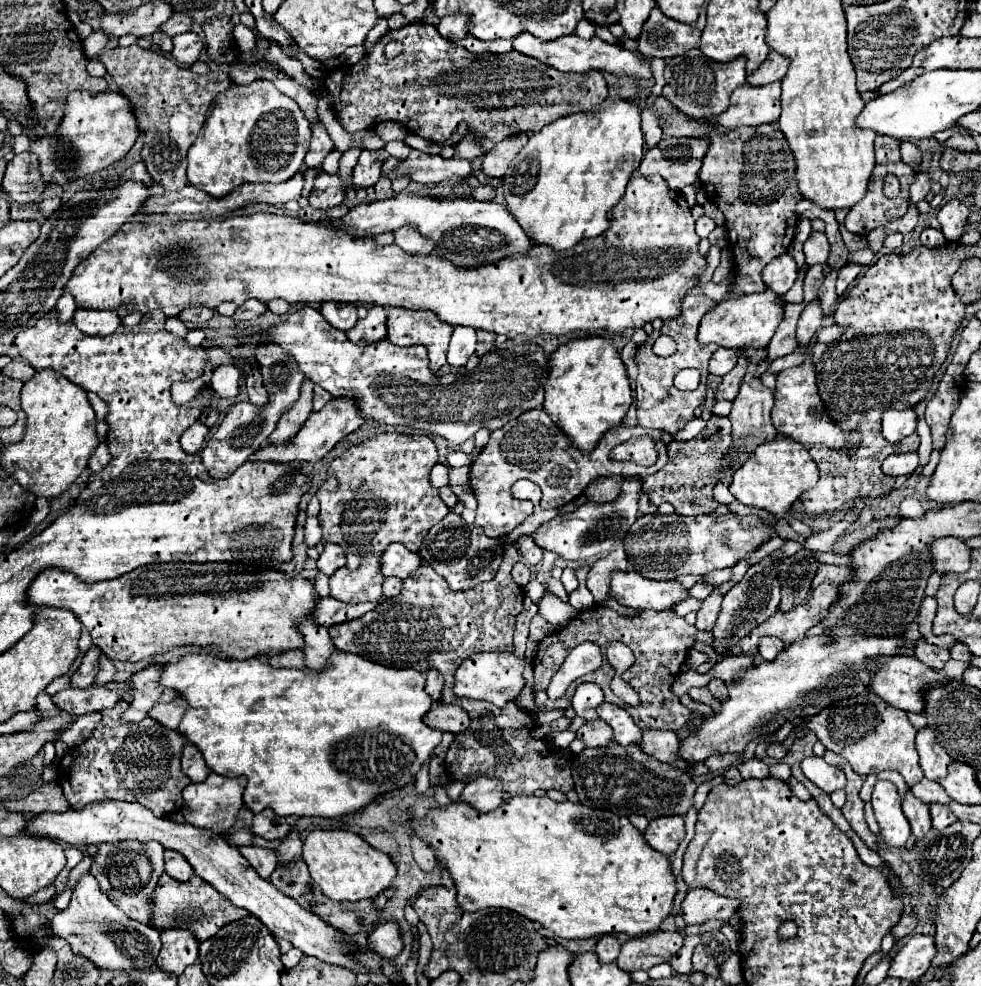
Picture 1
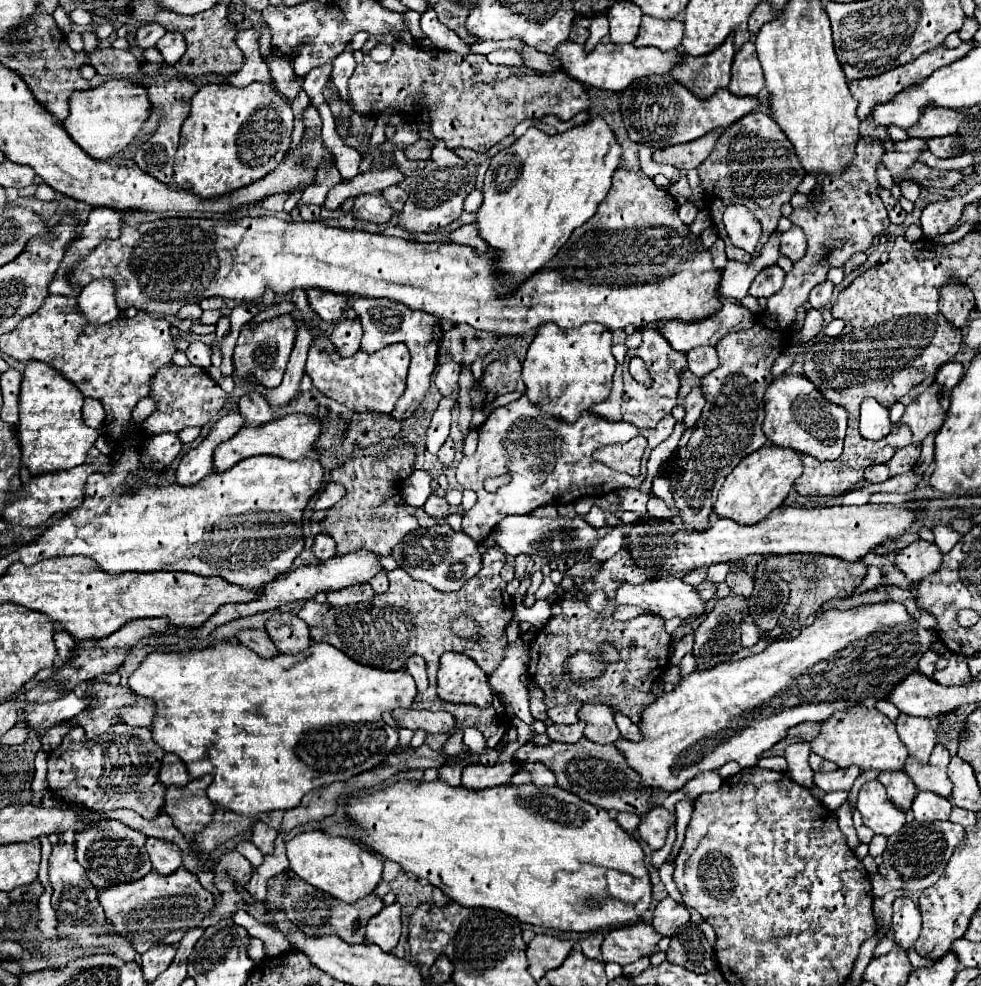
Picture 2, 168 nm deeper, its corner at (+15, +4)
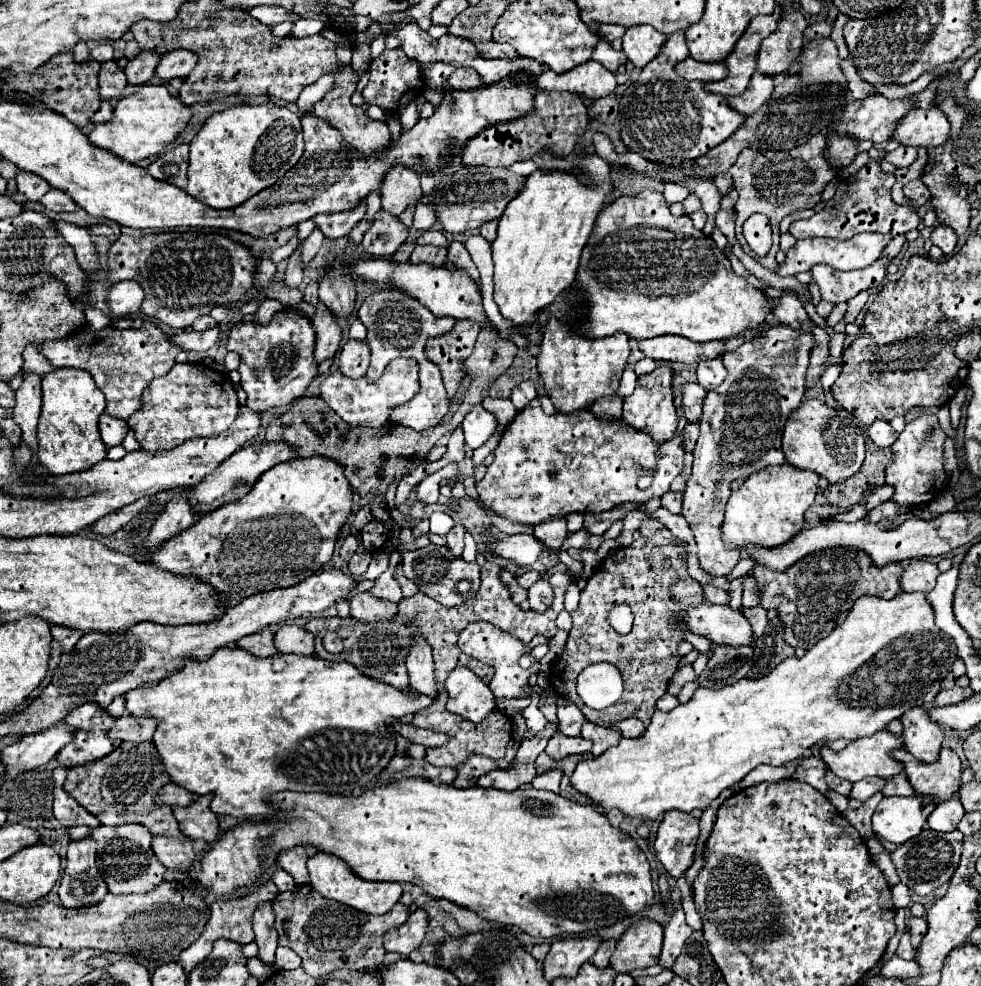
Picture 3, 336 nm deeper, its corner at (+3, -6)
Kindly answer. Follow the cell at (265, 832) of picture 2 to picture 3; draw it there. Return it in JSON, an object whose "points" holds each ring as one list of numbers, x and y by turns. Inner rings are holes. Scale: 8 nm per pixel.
{"points":[[295,846,291,850,281,852,277,856,277,862,283,870,287,870,295,878,297,884,307,884,309,882,309,874,307,874,307,866,305,866,307,858,309,856,305,854,305,850,301,846]]}

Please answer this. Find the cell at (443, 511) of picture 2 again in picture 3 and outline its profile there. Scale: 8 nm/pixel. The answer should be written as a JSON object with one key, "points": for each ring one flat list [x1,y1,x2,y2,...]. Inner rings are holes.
{"points":[[455,524,451,528,451,532,445,536,447,546,453,556,461,556,461,552,463,552,463,534,465,534,465,528,461,524]]}

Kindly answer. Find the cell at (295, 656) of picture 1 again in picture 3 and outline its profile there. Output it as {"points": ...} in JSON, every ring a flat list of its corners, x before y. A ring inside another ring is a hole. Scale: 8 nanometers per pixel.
{"points":[[263,628,257,634,249,634,241,638,237,646,243,650,249,650,253,656,259,656,259,658,269,658,277,654,277,648,273,644,273,632,269,628]]}

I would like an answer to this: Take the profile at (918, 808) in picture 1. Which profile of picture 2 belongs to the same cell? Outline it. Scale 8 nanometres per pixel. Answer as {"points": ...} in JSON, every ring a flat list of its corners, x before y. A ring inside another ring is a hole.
{"points":[[885,770,885,772,879,774,877,780,887,788,887,796,895,806,899,806,901,810,911,808,913,798,917,794,917,788,915,788,913,780,905,772,901,772,901,770,897,770,897,772]]}

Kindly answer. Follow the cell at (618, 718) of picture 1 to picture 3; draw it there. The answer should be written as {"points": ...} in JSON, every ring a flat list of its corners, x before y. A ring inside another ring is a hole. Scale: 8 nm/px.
{"points":[[585,722,585,724,583,724,581,736,593,740,593,748,591,748,591,754,593,754,593,756,603,754,607,748,615,746,615,744,621,740,621,732,617,732,617,730,613,730,613,728,605,728,605,726,593,724,593,722]]}

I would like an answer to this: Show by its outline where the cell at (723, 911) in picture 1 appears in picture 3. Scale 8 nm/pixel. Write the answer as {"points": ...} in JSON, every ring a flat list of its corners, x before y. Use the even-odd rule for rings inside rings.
{"points":[[679,908,675,910,675,914,671,916,669,924,665,926,665,938,663,938,663,952,661,952,661,960,659,964,663,964,665,968,673,966,673,960,679,956,685,940,693,934,693,928,685,922,685,912]]}

